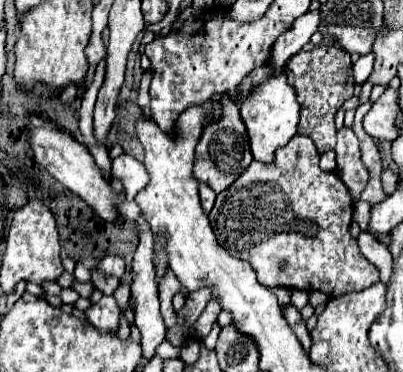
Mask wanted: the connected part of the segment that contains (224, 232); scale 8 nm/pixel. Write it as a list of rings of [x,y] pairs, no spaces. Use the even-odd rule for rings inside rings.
[[[297,134],[295,138],[289,140],[287,146],[279,148],[279,152],[275,152],[275,160],[271,164],[259,164],[257,160],[253,160],[251,168],[247,168],[247,172],[243,172],[243,176],[239,176],[239,180],[235,180],[235,184],[231,184],[231,188],[227,188],[227,192],[221,192],[217,194],[217,200],[215,200],[215,206],[213,210],[209,212],[209,220],[211,220],[211,226],[213,226],[213,232],[219,240],[219,244],[231,252],[231,256],[239,258],[239,260],[245,260],[253,266],[253,270],[257,272],[257,280],[269,288],[277,286],[277,284],[283,284],[283,286],[289,286],[289,288],[297,288],[297,290],[321,290],[325,292],[329,298],[337,298],[337,296],[343,296],[343,294],[351,294],[351,292],[361,292],[365,288],[369,288],[371,284],[379,282],[379,268],[375,268],[375,264],[371,264],[361,252],[359,252],[359,246],[357,246],[357,240],[351,238],[349,234],[349,224],[351,224],[351,214],[353,214],[353,200],[351,200],[351,194],[347,192],[347,186],[343,184],[343,180],[335,174],[335,172],[323,172],[319,168],[319,152],[313,144],[311,138],[307,136],[301,136]],[[281,262],[285,262],[287,266],[281,268]]]

